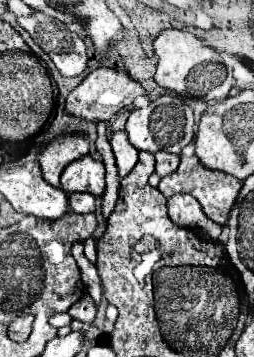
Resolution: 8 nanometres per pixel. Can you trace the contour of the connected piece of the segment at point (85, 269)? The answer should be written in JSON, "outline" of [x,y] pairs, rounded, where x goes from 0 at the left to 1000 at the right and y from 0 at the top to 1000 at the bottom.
{"outline":[[[283,683],[283,711],[291,711],[291,728],[307,734],[307,751],[315,751],[315,768],[323,768],[323,790],[339,807],[339,818],[362,829],[370,852],[394,857],[394,840],[402,840],[402,807],[394,807],[394,779],[386,779],[386,762],[378,762],[378,745],[362,734],[339,728],[331,706],[323,706],[323,683]]]}

